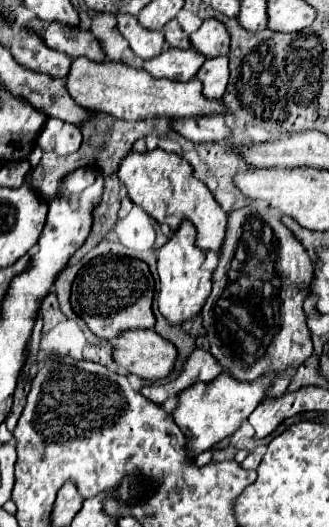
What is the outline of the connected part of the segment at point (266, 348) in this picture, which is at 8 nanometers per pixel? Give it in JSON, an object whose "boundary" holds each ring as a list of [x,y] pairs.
{"boundary":[[[249,202],[247,206],[229,212],[229,230],[225,236],[225,246],[219,256],[219,266],[213,272],[213,292],[201,316],[209,340],[209,352],[223,366],[223,372],[241,382],[253,382],[273,374],[273,384],[267,388],[265,400],[275,400],[283,396],[285,388],[289,386],[287,370],[297,368],[313,352],[307,316],[303,312],[305,294],[297,290],[297,286],[301,286],[301,282],[309,278],[309,270],[313,266],[307,250],[281,222],[281,216],[273,214],[269,206],[255,204],[257,202]]]}

